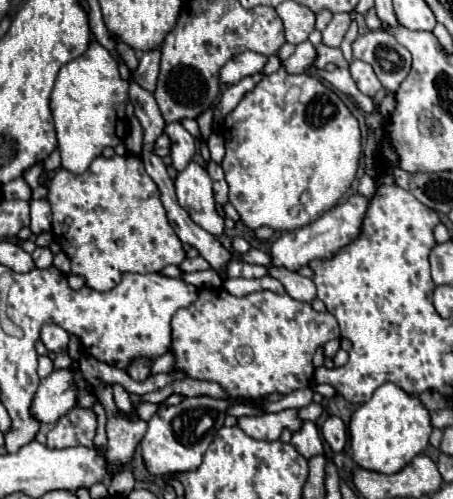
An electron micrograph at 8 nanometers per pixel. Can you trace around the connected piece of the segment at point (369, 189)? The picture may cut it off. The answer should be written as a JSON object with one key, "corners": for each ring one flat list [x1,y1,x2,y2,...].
{"corners":[[364,174,362,178,360,178,360,182,358,182,358,192,362,194,362,196,366,196,366,198,372,198,372,192,374,192,376,188,374,188,374,178,372,176,368,176,368,174]]}

